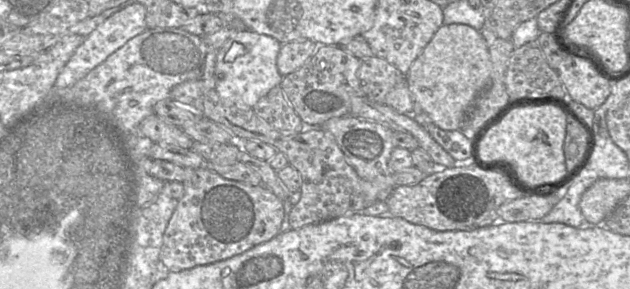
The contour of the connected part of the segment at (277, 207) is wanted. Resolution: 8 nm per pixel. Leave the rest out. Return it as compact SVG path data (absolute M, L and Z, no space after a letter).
M200 167L183 182L184 195L168 222L160 260L169 271L181 271L239 255L280 234L283 201L263 184L252 186L223 178Z

